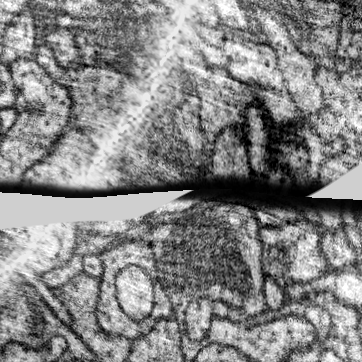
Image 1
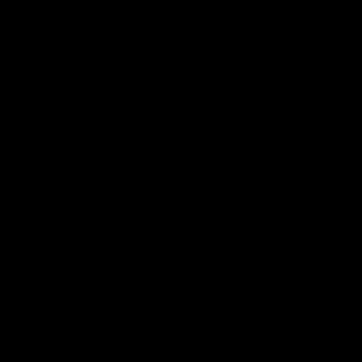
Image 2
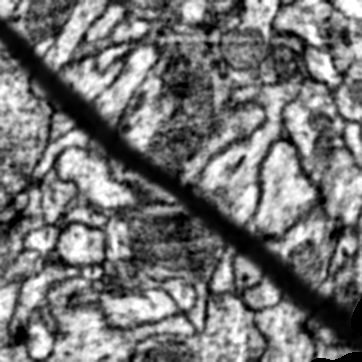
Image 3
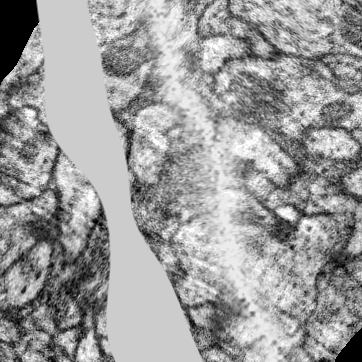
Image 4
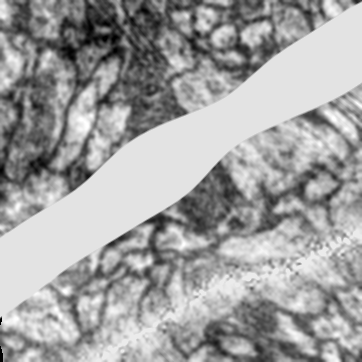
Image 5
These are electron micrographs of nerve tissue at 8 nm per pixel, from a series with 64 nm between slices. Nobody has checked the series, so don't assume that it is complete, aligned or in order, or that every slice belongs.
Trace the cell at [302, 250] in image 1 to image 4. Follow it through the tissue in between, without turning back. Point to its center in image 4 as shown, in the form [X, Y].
[333, 142]

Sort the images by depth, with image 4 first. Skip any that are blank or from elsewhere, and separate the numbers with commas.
4, 5, 3, 1

